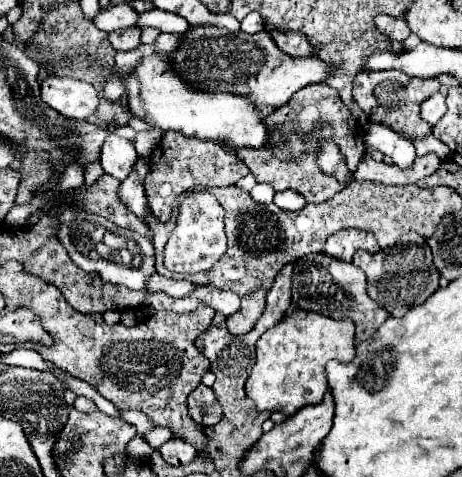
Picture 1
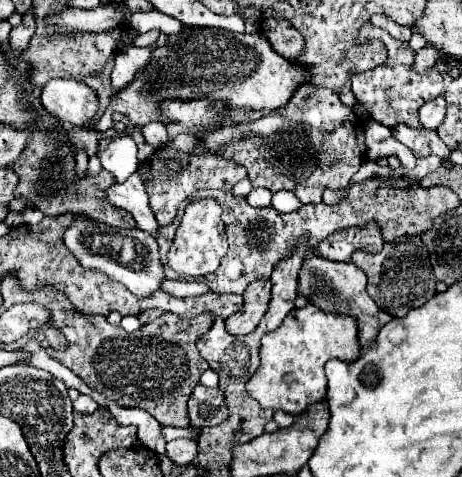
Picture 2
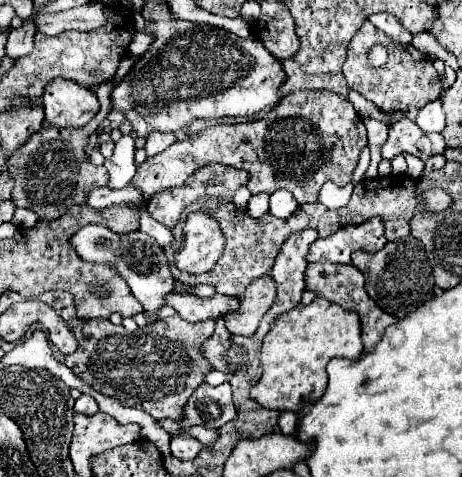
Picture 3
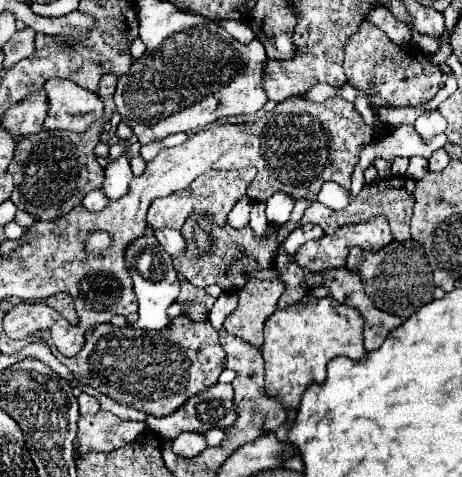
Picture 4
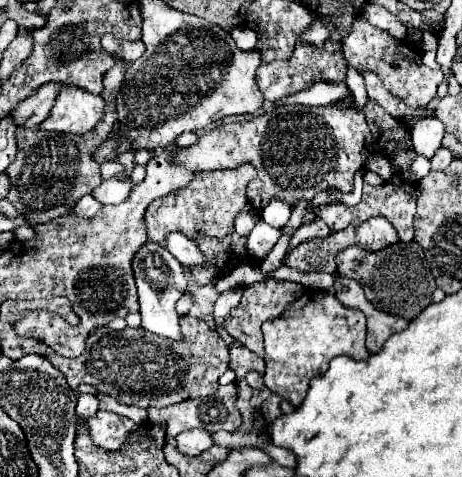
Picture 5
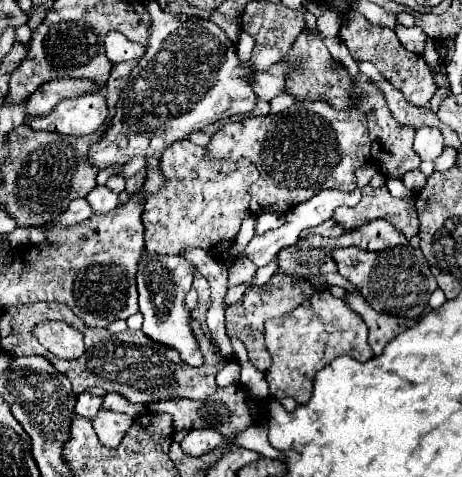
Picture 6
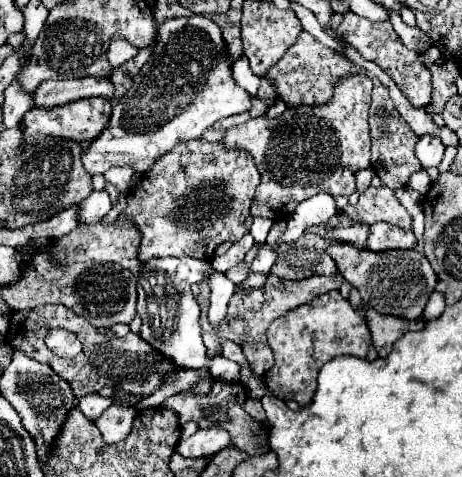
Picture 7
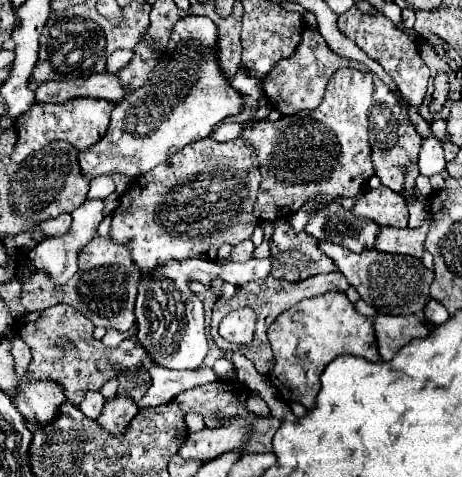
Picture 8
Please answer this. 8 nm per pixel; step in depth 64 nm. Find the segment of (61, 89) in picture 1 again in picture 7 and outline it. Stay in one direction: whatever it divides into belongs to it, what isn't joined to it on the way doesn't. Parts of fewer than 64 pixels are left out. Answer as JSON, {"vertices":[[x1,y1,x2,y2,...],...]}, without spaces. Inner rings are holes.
{"vertices":[[84,98,84,100,74,100,64,106,56,108,32,108,24,114,24,120,20,124,22,134,24,134,24,148,30,148,44,140,46,136,58,136,58,138,68,138,78,144,92,142,96,140,102,130,108,126,112,114,112,102,104,98]]}

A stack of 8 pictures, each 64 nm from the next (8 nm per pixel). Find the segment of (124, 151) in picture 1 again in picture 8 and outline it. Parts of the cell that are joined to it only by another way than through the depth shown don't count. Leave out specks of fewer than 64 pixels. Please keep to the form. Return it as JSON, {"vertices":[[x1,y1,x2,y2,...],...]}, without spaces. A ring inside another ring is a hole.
{"vertices":[[86,200,80,208,76,208,72,212,72,226,70,226,70,230,64,236,46,238,44,242,40,242,32,250,32,264,36,266,36,270,44,272,56,286,66,284,76,274,80,248,84,248,94,238,94,234,98,230,98,224,102,220,102,208,104,208,104,200]]}

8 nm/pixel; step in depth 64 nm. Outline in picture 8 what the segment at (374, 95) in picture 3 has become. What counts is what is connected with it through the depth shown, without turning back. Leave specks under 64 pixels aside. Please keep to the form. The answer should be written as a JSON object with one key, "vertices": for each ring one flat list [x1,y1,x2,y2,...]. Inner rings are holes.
{"vertices":[[350,8,348,12,338,16,338,28,344,36,348,36,350,40,354,40,372,60,376,60,384,72,388,72,398,88,398,94,404,102,408,102,410,106,420,106,426,94,426,86,428,86,428,78,430,78,430,70,424,64,424,60,420,58,418,46,414,40,410,40,402,30,398,30,382,12,360,12,358,8]]}

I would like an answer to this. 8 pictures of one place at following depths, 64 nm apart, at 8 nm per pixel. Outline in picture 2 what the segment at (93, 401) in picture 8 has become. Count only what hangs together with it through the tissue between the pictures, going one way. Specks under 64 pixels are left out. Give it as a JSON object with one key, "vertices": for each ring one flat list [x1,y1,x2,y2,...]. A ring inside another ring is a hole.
{"vertices":[[80,394,80,396,74,400,74,410,76,410,76,412,82,412,82,414,92,414,92,412,98,410,98,404,96,404,90,396]]}

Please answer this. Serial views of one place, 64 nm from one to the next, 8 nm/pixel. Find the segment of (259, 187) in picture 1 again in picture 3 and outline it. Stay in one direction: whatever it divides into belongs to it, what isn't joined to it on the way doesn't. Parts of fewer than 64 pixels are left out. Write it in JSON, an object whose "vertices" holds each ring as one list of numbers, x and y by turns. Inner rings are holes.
{"vertices":[[268,194,252,196,252,200,248,204,248,214,254,216,254,220,260,220,260,216,264,216,266,212,268,212]]}

